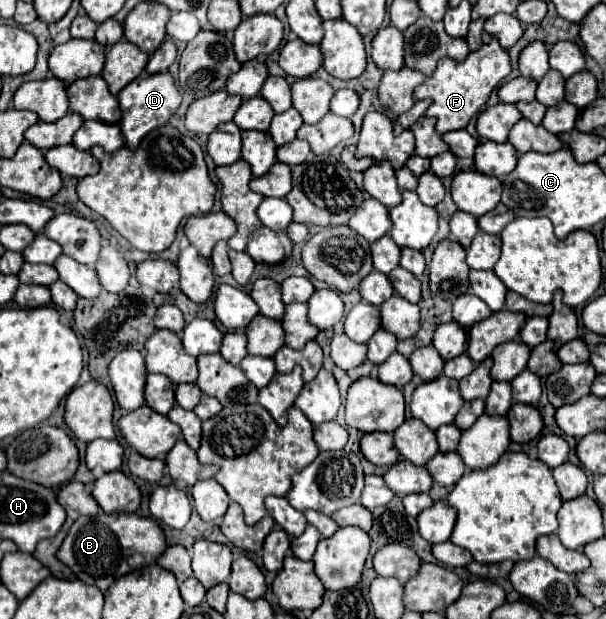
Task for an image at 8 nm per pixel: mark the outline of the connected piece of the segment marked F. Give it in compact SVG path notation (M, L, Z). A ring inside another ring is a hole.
M484 33L482 35L482 47L474 53L470 53L464 61L454 59L440 59L436 71L426 77L426 81L416 87L414 97L416 99L432 99L432 105L428 107L426 115L436 117L436 131L440 135L456 129L464 129L468 121L486 105L492 89L510 75L510 57L506 49L500 47L498 39Z

